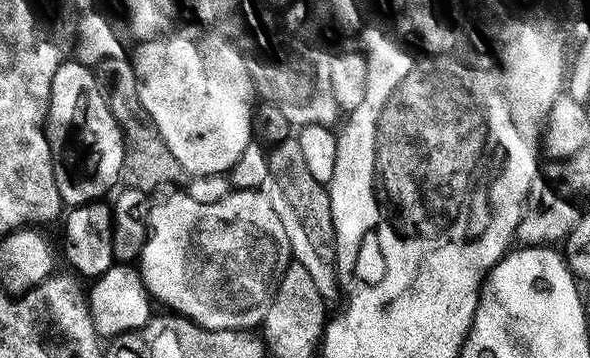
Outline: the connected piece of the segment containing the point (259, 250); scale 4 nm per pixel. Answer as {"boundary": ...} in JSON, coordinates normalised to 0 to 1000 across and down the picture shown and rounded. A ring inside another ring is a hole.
{"boundary":[[[395,528],[375,561],[359,561],[356,573],[341,573],[341,561],[327,561],[314,539],[290,545],[264,578],[261,570],[253,589],[253,642],[232,754],[249,799],[249,821],[258,838],[271,835],[283,855],[278,860],[354,919],[425,919],[444,894],[447,860],[495,723],[483,634],[456,573],[454,550],[444,531]]]}

